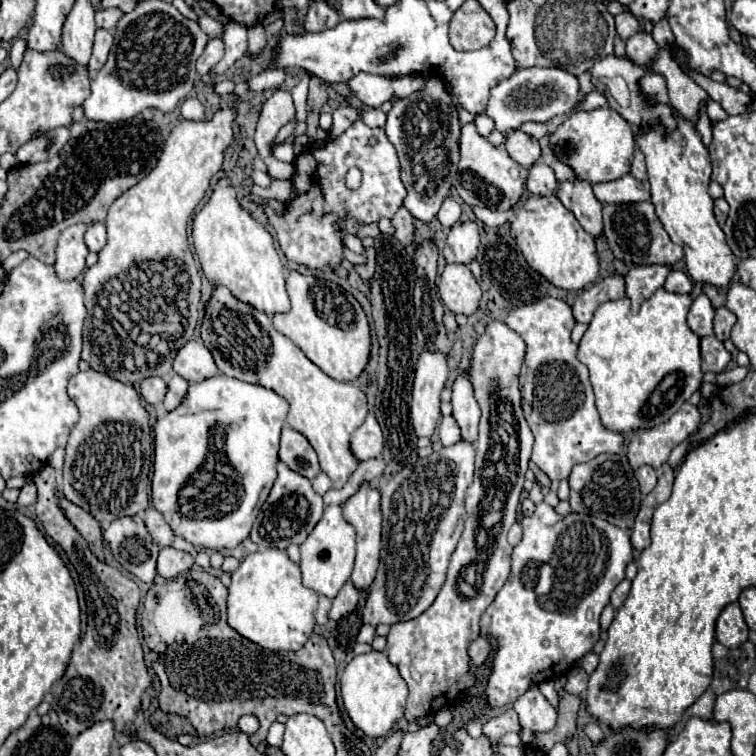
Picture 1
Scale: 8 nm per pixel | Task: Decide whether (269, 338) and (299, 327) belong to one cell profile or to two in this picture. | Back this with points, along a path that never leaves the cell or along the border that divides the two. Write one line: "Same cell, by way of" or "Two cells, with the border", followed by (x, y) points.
Two cells, with the border (271, 318), (273, 326), (282, 335), (289, 337), (300, 347), (302, 353), (314, 365), (322, 369), (326, 375), (338, 381), (352, 382)

